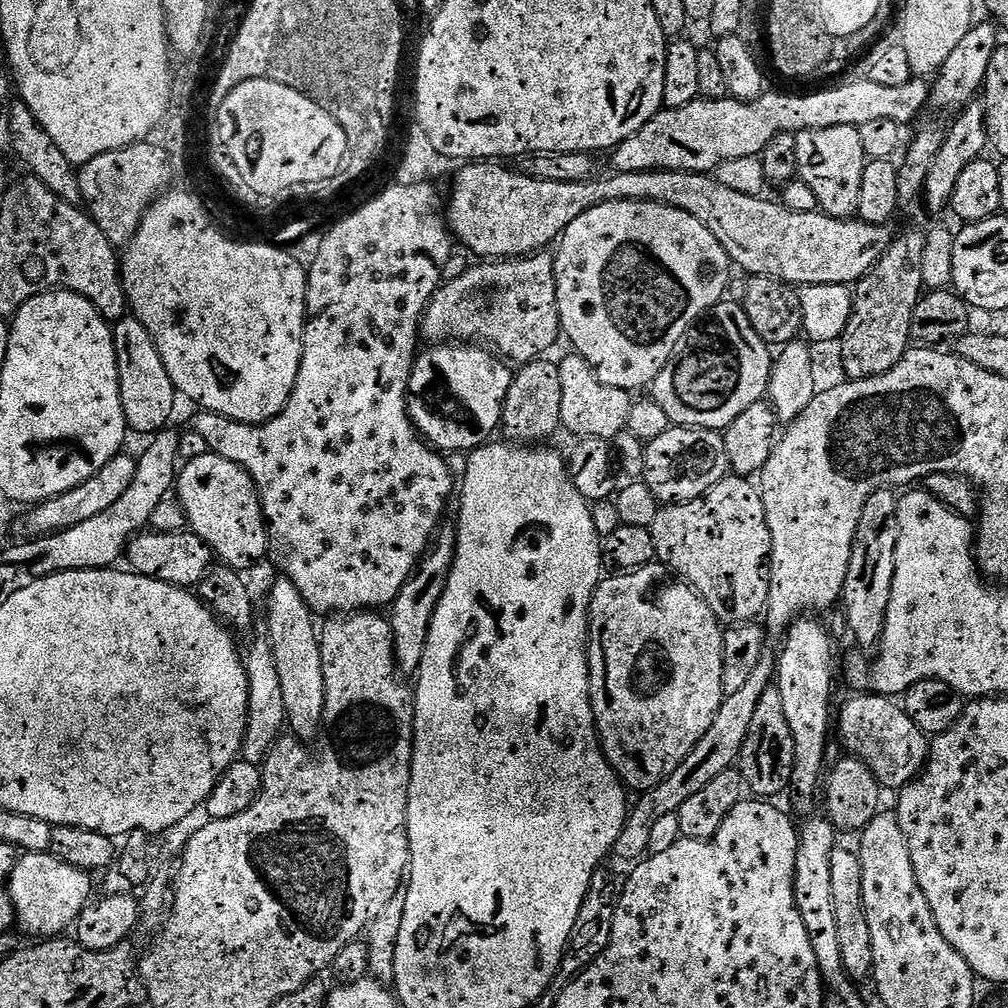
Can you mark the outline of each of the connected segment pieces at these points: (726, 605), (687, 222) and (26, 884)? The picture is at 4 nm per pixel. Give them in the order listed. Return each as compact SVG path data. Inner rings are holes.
M744 478L729 479L726 486L709 492L703 500L665 511L654 525L657 557L665 560L677 572L675 575L706 601L724 626L751 625L760 620L760 615L765 615L768 606L772 560L770 526L766 522L761 489L748 484L751 483Z
M614 200L605 202L579 216L570 227L564 231L559 241L560 253L554 256L554 271L556 274L556 301L558 302L558 314L560 315L560 327L563 335L573 344L575 355L592 365L593 372L608 387L617 388L629 394L635 393L635 388L644 388L653 383L661 372L665 371L673 363L678 349L685 343L686 337L711 313L717 304L721 303L729 295L728 283L732 280L734 265L726 254L722 242L698 222L690 214L686 214L677 208L671 208L668 204L645 202L642 200Z
M33 852L25 855L10 881L10 895L19 927L24 927L32 936L40 936L38 938L63 937L67 928L77 927L85 908L89 907L93 899L92 880L89 873L70 866L55 854Z

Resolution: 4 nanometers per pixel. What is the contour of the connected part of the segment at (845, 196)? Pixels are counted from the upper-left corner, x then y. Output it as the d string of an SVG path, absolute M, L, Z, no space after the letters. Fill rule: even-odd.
M834 126L830 129L814 129L796 136L798 176L814 192L819 207L836 220L848 220L860 207L860 195L864 186L864 171L870 163L862 146L859 127Z

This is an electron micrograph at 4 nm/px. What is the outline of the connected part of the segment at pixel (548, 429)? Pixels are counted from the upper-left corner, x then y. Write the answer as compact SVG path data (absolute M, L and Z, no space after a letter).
M541 358L525 364L515 373L512 389L504 407L502 433L508 440L517 440L520 446L536 446L539 440L561 431L560 415L562 414L562 378L560 369L555 363L547 364Z

